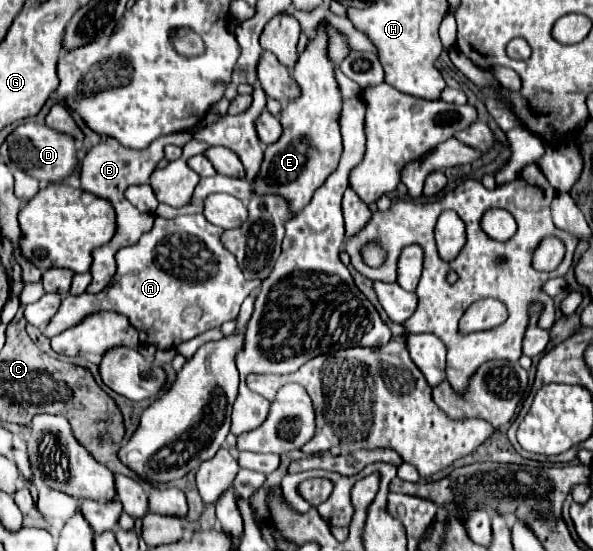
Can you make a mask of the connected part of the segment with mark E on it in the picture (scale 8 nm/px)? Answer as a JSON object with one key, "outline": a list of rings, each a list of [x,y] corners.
{"outline":[[[321,20],[315,36],[309,40],[307,48],[299,56],[295,64],[293,78],[301,88],[301,98],[289,102],[281,110],[281,124],[283,124],[283,134],[281,138],[267,146],[265,150],[265,160],[261,164],[261,172],[257,180],[253,182],[255,194],[277,194],[281,192],[283,198],[289,200],[291,212],[303,210],[309,202],[311,196],[331,172],[335,172],[341,156],[341,134],[339,134],[339,108],[341,108],[341,92],[339,84],[335,78],[335,64],[327,56],[327,46],[329,46],[329,34],[325,30],[327,20]]]}

